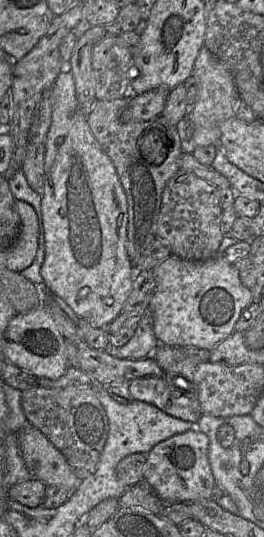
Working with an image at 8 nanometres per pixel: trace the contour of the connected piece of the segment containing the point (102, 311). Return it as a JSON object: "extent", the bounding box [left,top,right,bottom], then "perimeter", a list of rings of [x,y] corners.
{"extent":[41,60,136,328],"perimeter":[[[68,60],[54,81],[52,121],[44,157],[44,190],[41,210],[45,232],[45,260],[41,275],[45,288],[61,297],[81,319],[94,328],[107,328],[122,312],[132,290],[136,270],[127,254],[128,203],[116,168],[100,148],[85,116],[79,109],[75,81]]]}

